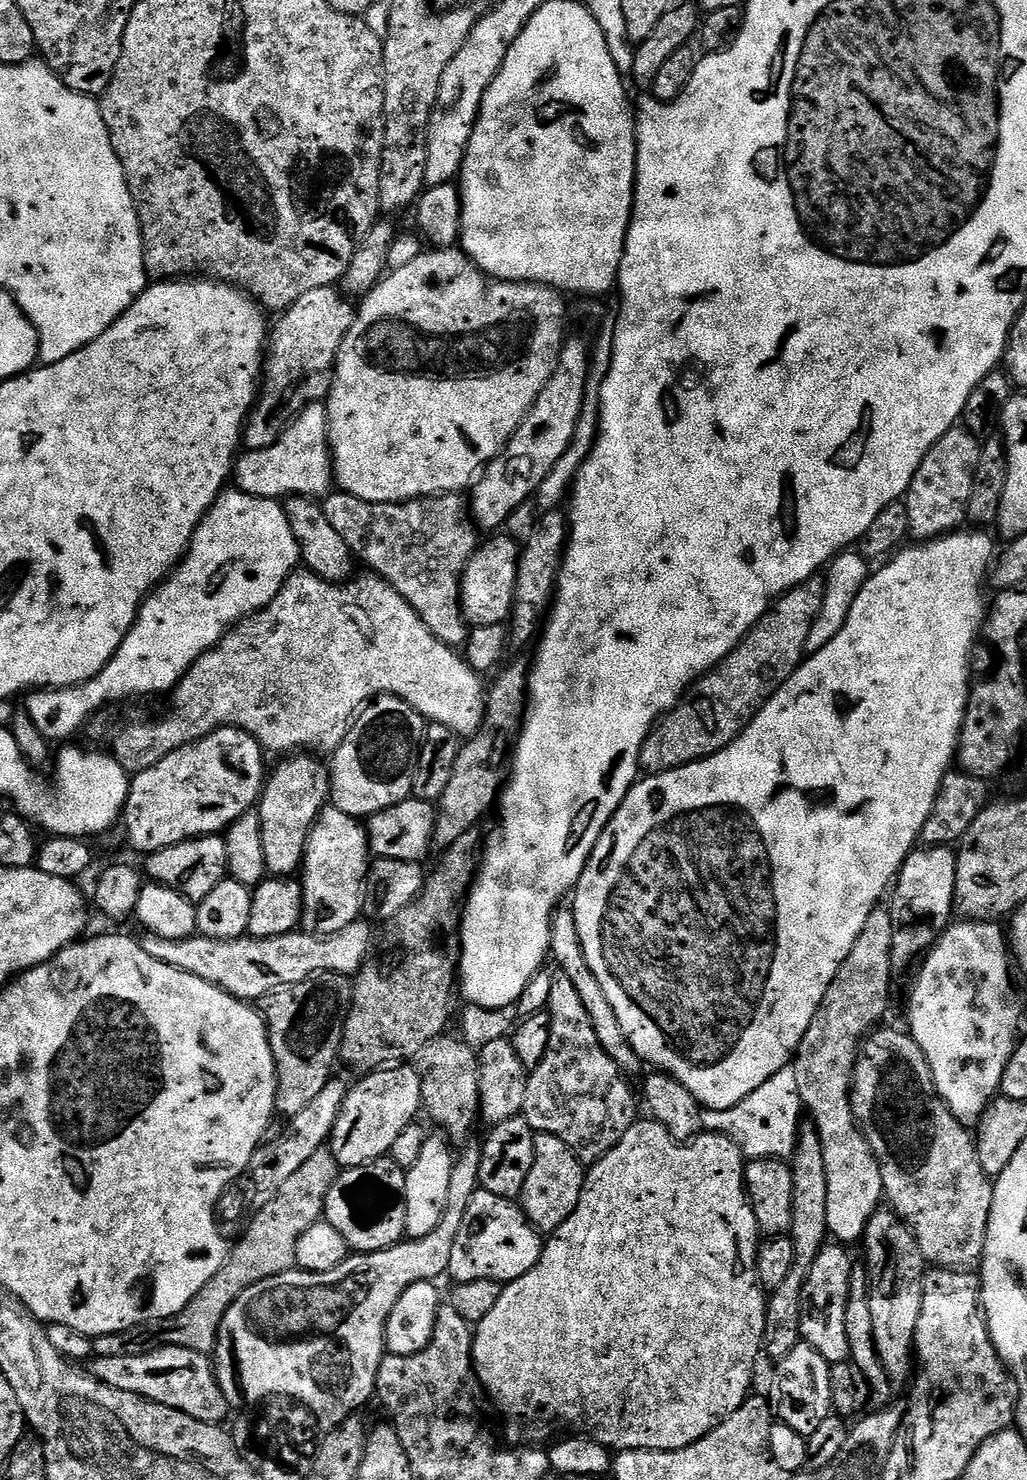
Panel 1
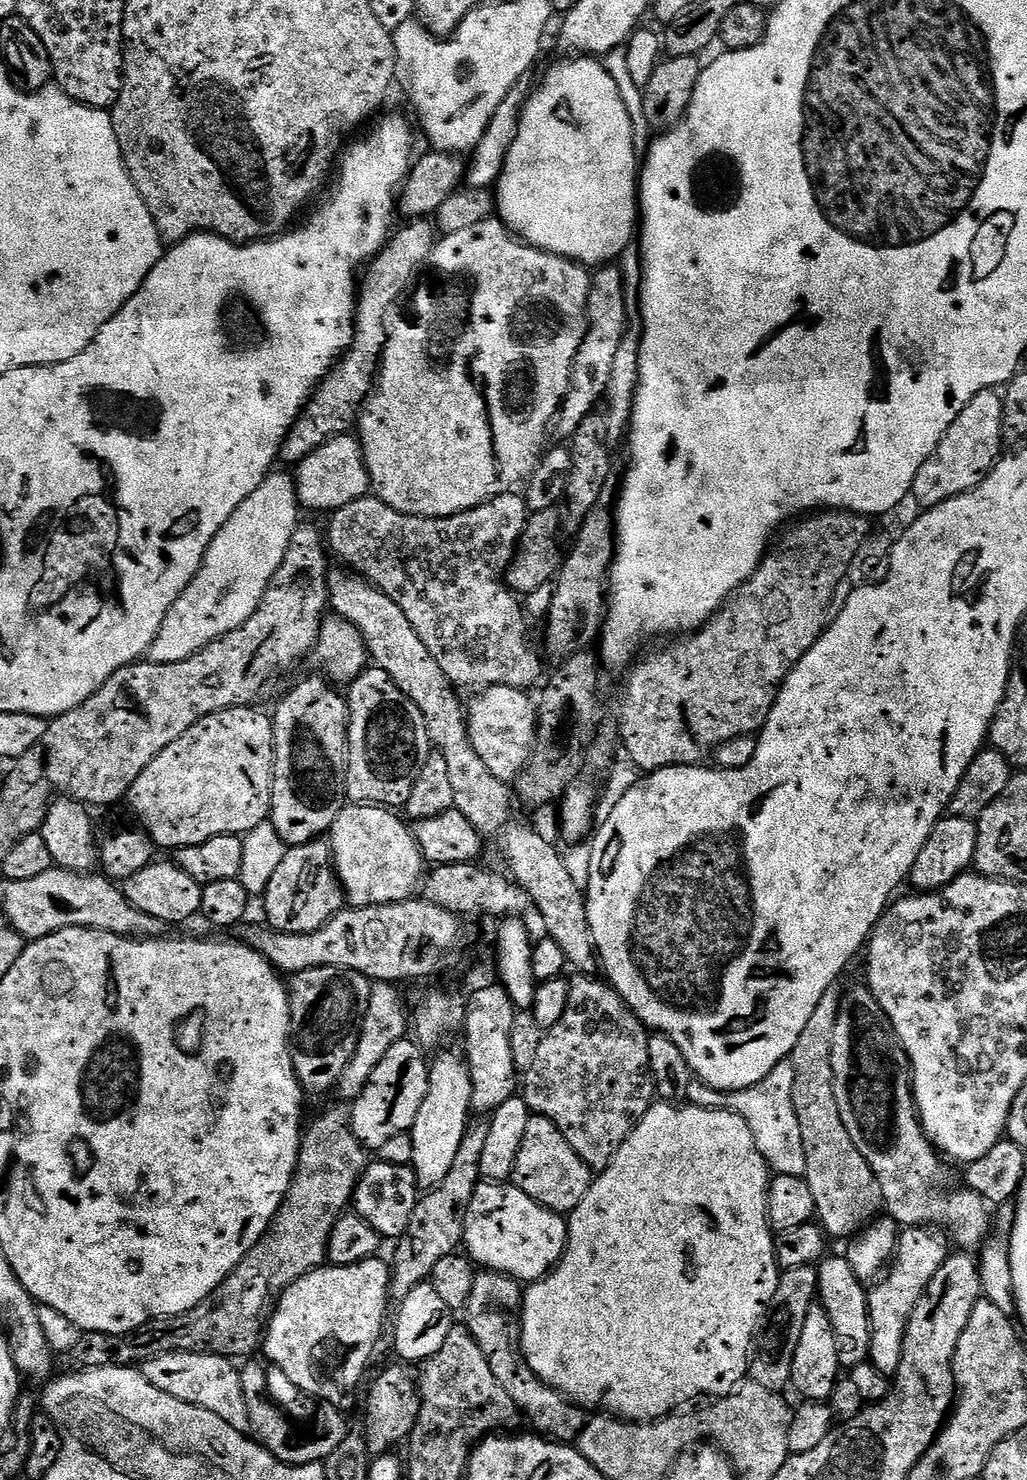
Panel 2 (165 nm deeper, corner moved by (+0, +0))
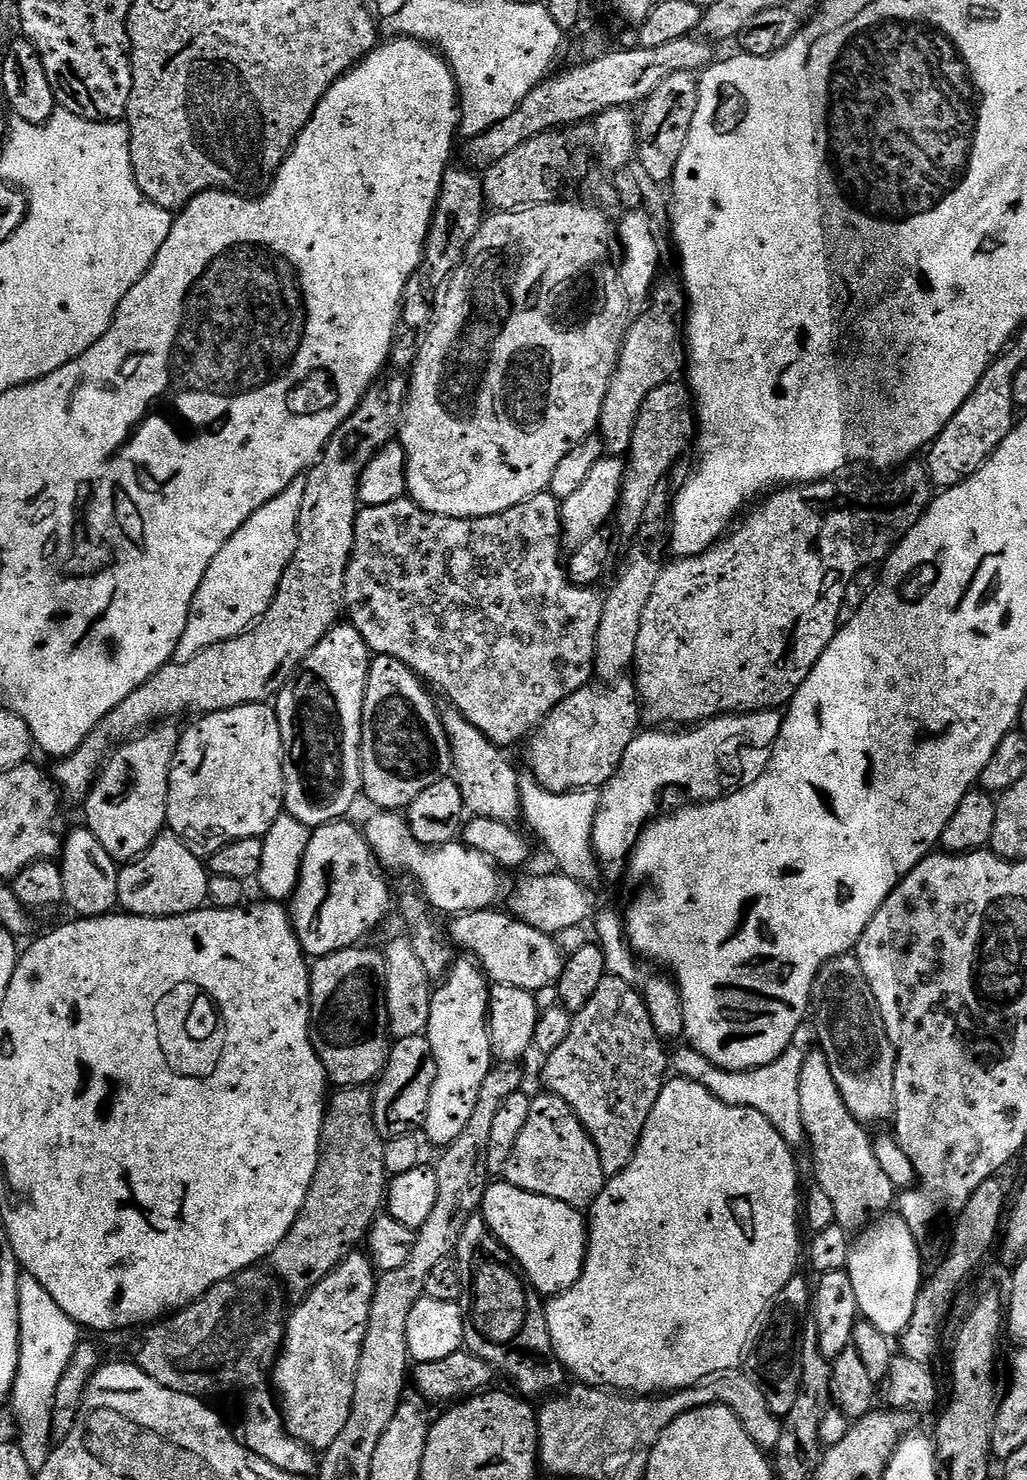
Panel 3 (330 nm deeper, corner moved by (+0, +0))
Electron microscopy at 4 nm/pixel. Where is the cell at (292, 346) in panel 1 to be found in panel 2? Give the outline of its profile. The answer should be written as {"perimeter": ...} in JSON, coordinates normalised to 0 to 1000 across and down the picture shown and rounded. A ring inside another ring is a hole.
{"perimeter":[[[405,147],[394,151],[397,152],[390,157],[389,155],[383,156],[374,168],[357,179],[349,195],[343,234],[328,243],[326,249],[312,258],[300,274],[293,277],[273,303],[274,314],[293,314],[318,297],[342,293],[348,289],[351,277],[366,259],[370,245],[374,243],[378,220],[384,211],[382,205],[390,205],[407,184],[416,179],[417,172],[426,161],[426,155],[416,148]]]}

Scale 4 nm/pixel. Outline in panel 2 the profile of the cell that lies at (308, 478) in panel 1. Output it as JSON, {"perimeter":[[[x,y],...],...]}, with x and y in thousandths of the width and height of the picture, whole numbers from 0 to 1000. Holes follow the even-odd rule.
{"perimeter":[[[336,293],[318,297],[314,301],[287,314],[288,337],[293,344],[304,346],[328,346],[333,342],[341,342],[341,339],[349,339],[359,334],[362,326],[356,318],[354,305],[346,294]]]}

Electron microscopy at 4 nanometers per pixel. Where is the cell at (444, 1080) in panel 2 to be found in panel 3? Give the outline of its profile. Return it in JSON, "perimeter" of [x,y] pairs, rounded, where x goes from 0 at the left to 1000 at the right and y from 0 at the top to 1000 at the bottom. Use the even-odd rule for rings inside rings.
{"perimeter":[[[445,648],[441,651],[435,659],[422,670],[419,691],[415,695],[417,703],[423,709],[425,728],[423,734],[419,736],[419,747],[415,747],[415,755],[411,760],[411,765],[415,770],[415,767],[417,767],[418,772],[426,773],[426,776],[428,777],[435,776],[442,772],[442,769],[446,769],[446,766],[450,766],[450,764],[454,764],[454,758],[458,758],[458,755],[462,753],[462,747],[465,745],[465,739],[469,737],[469,731],[473,731],[473,726],[477,726],[481,721],[477,696],[475,695],[477,663],[463,648],[451,648]]]}

